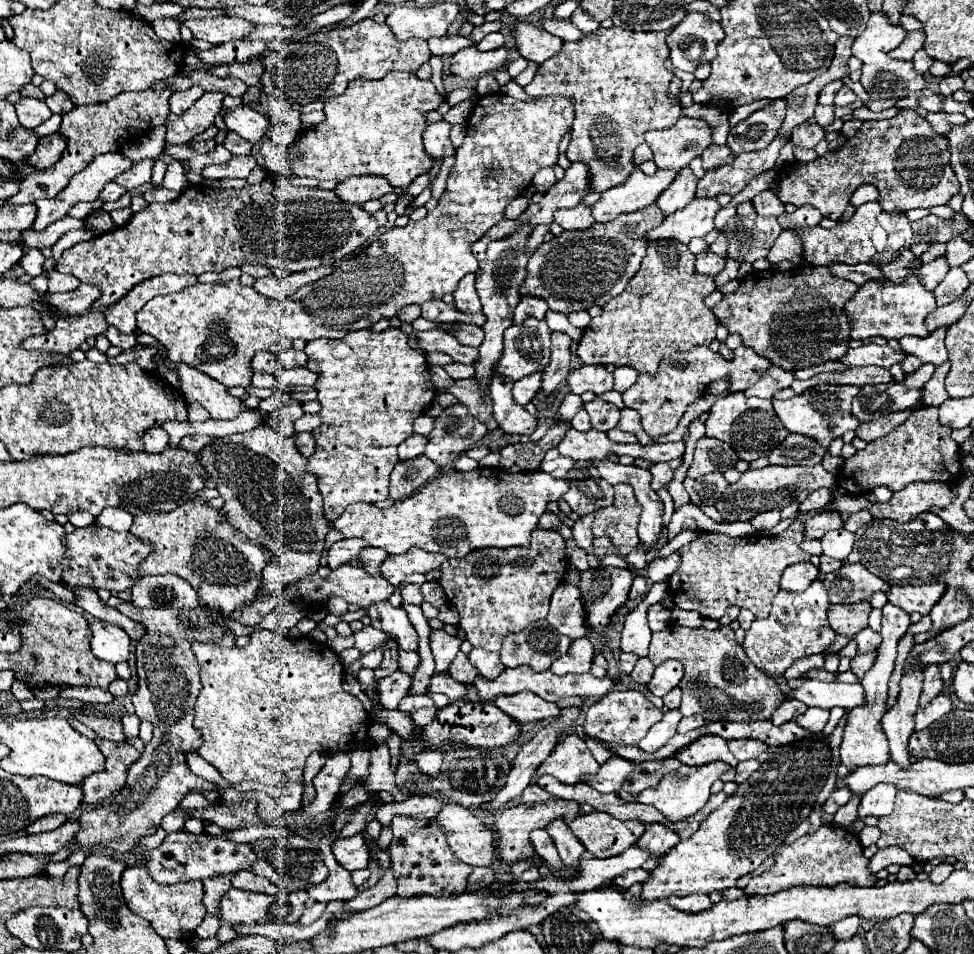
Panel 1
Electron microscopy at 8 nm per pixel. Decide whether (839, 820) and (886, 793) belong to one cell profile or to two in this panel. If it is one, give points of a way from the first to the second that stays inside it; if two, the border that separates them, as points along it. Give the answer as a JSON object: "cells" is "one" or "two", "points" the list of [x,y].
{"cells":"two","points":[[858,818],[857,809],[861,797]]}

